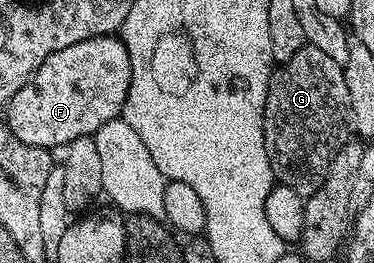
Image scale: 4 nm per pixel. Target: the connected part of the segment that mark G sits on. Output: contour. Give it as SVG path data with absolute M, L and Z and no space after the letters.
M305 44L287 62L271 73L262 113L262 135L275 183L292 188L292 192L309 196L317 192L326 179L326 169L336 152L346 145L352 134L350 97L344 80L343 63L332 60L320 48Z

